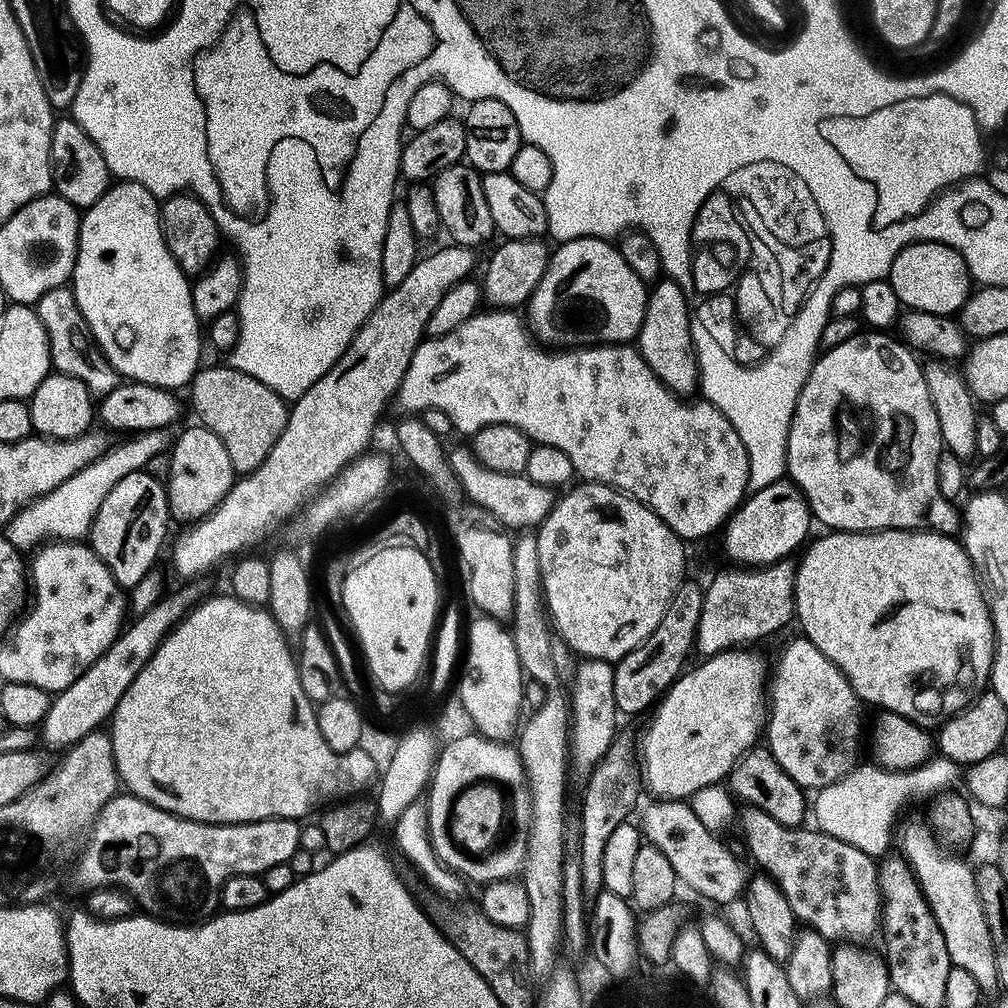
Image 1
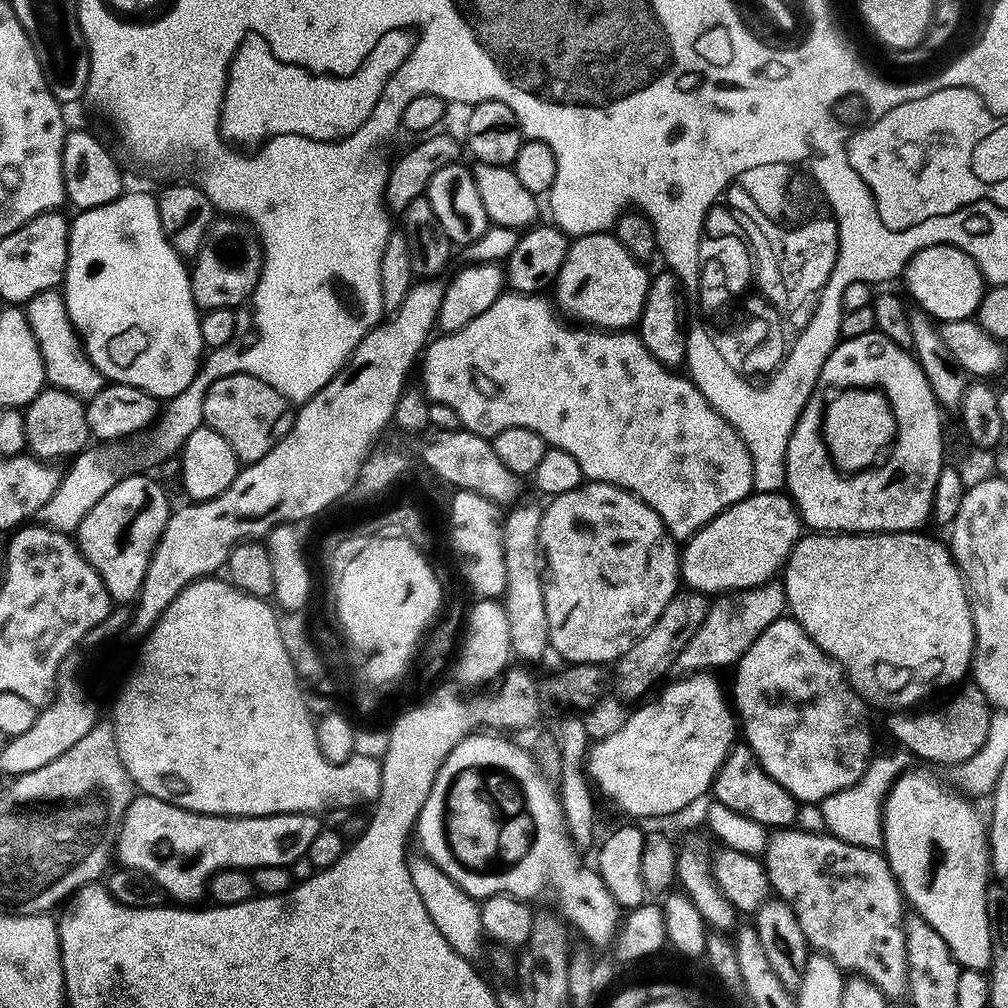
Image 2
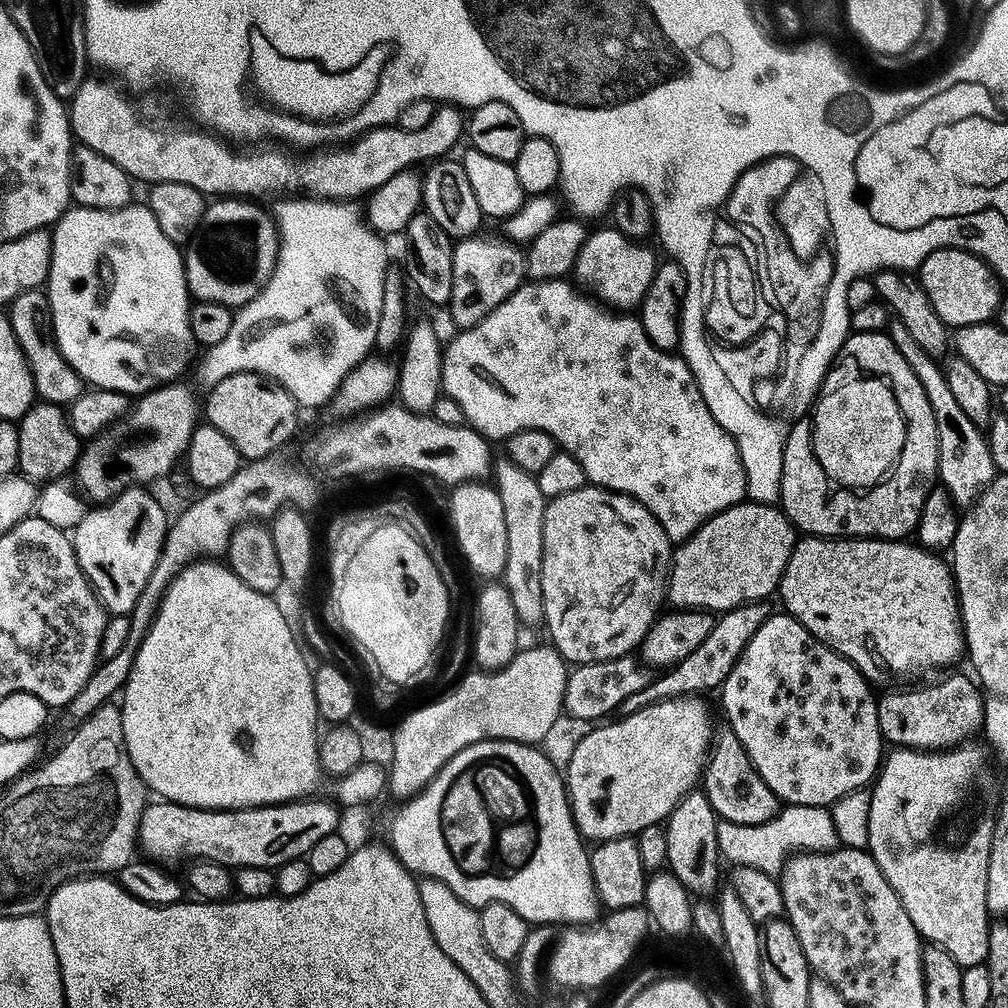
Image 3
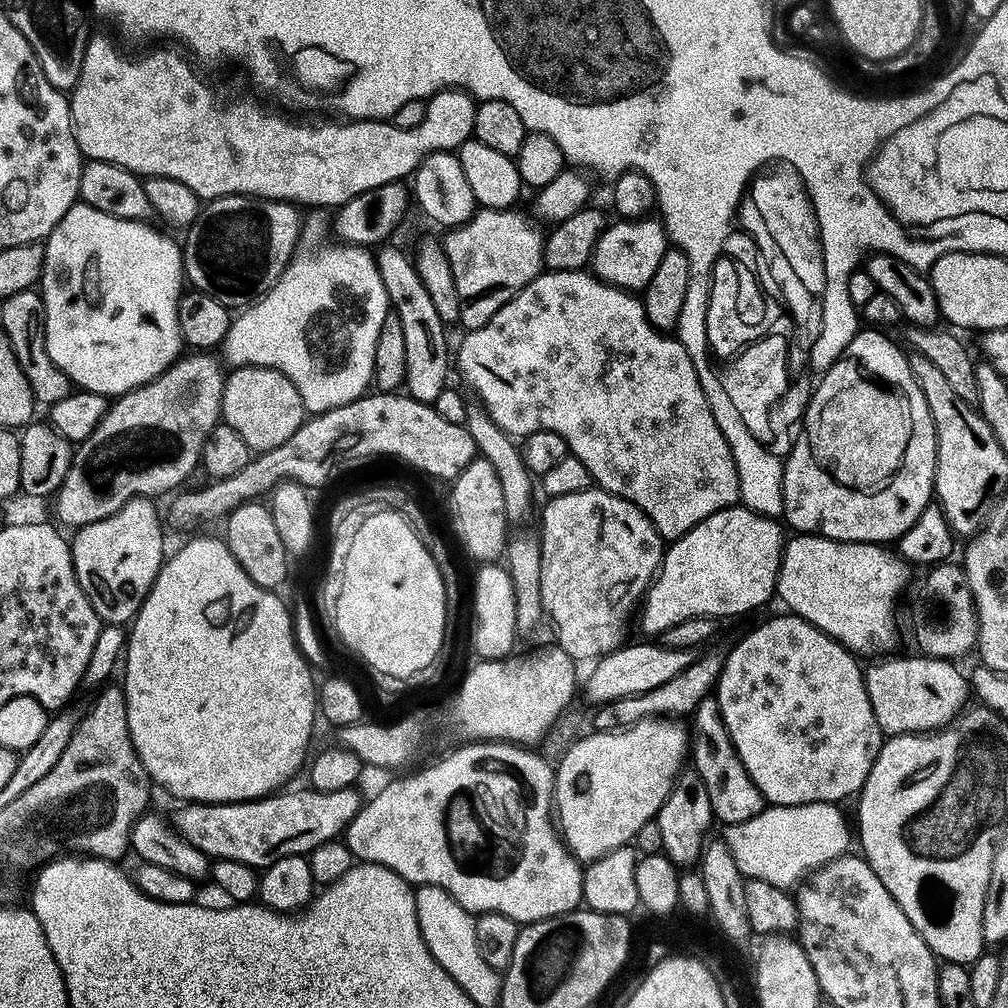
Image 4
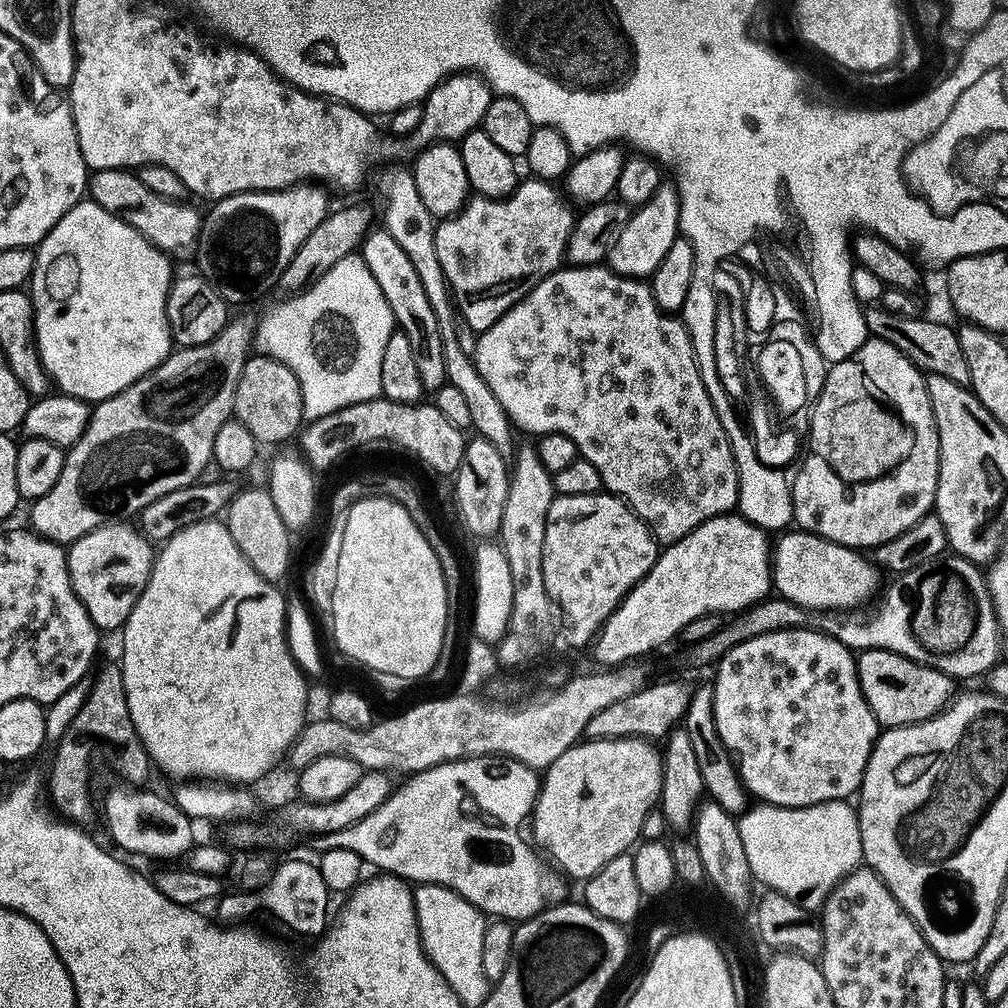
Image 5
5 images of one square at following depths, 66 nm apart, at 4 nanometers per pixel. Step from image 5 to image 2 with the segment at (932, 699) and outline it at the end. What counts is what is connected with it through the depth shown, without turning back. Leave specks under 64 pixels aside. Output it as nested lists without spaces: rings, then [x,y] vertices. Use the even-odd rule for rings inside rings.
[[[975,686],[961,687],[953,700],[945,702],[941,708],[924,710],[896,710],[891,713],[888,728],[896,738],[901,749],[908,749],[913,757],[933,760],[936,764],[951,766],[966,762],[982,750],[990,734],[990,724],[994,715],[993,705],[989,704],[986,694]]]

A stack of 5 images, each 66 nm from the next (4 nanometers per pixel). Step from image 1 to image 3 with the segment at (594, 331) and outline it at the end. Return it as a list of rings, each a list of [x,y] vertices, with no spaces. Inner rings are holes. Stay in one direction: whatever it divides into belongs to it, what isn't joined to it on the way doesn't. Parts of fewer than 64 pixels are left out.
[[[611,226],[600,228],[596,233],[594,231],[585,238],[585,244],[578,252],[576,264],[574,267],[574,280],[577,285],[587,295],[595,298],[599,303],[612,310],[632,310],[642,302],[646,290],[650,286],[650,278],[654,278],[658,257],[648,249],[649,245],[644,242],[637,242],[626,238]]]

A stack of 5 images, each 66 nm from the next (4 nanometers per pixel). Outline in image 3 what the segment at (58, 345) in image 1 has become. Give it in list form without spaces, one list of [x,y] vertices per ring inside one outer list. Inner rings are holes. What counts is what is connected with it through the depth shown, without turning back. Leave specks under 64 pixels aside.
[[[40,290],[18,294],[12,299],[6,314],[10,318],[10,324],[14,326],[14,334],[18,338],[18,344],[22,346],[22,354],[32,371],[32,381],[36,387],[37,397],[45,404],[71,406],[86,391],[86,384],[68,365],[66,358],[62,358],[52,338],[47,295]]]

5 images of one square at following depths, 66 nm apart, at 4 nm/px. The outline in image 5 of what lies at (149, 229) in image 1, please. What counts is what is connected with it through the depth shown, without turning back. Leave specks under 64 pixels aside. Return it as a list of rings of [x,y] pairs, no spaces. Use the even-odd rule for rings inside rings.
[[[85,198],[80,203],[75,204],[65,216],[56,223],[45,240],[41,240],[34,252],[34,263],[32,266],[32,275],[30,277],[30,295],[32,298],[32,315],[34,317],[34,331],[36,333],[36,353],[40,355],[42,366],[48,372],[49,381],[56,384],[61,393],[66,396],[76,396],[80,400],[89,402],[99,402],[105,400],[107,396],[118,394],[126,390],[138,378],[142,378],[159,366],[165,358],[170,355],[174,348],[172,331],[168,328],[168,289],[174,283],[172,276],[173,261],[165,256],[160,249],[155,248],[146,237],[138,234],[122,218],[102,210],[90,198]]]

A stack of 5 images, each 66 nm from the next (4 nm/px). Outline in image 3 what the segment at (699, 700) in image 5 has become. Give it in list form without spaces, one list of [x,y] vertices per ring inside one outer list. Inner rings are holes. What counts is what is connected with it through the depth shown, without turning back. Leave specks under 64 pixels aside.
[[[727,726],[721,727],[714,736],[714,743],[708,753],[708,762],[704,765],[702,773],[702,791],[710,806],[716,811],[717,817],[726,822],[754,826],[765,824],[767,820],[776,817],[782,807],[782,802],[762,782],[758,770],[750,762],[742,742],[734,734],[734,730]]]

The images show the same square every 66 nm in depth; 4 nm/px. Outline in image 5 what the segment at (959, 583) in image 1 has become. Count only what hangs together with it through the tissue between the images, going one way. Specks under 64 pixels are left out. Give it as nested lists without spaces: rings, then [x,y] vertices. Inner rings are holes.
[[[785,531],[774,544],[774,588],[781,597],[809,610],[856,610],[877,595],[882,572],[871,559],[863,560],[857,549],[835,544],[812,532],[792,531]]]

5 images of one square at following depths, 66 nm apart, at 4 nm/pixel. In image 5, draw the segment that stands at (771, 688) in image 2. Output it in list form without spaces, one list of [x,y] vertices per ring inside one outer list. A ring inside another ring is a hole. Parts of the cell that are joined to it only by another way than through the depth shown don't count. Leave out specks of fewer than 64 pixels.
[[[812,626],[783,628],[766,634],[758,634],[738,646],[734,646],[719,660],[715,672],[714,718],[718,726],[718,734],[722,738],[724,747],[734,757],[736,770],[740,773],[745,788],[757,801],[765,804],[777,804],[783,808],[805,808],[811,804],[825,804],[831,800],[847,801],[859,793],[860,784],[864,781],[864,771],[868,765],[868,759],[873,746],[876,745],[878,725],[858,682],[856,656],[853,649],[847,648],[842,642],[838,642],[833,636],[828,635],[827,632],[821,632]]]

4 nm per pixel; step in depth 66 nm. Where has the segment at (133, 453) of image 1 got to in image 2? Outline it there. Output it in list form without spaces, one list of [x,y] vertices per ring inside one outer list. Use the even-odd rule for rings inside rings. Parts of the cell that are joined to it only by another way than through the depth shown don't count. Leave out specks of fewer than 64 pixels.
[[[187,391],[167,401],[165,408],[168,409],[165,412],[163,409],[162,415],[153,429],[154,436],[141,444],[136,456],[132,456],[130,449],[124,448],[128,446],[117,447],[120,448],[117,452],[103,452],[100,448],[89,446],[79,452],[67,465],[67,467],[69,466],[68,472],[66,468],[58,490],[50,498],[50,502],[46,502],[42,513],[43,523],[58,532],[75,533],[76,529],[80,527],[82,518],[86,514],[90,514],[94,502],[98,502],[98,498],[102,498],[102,494],[106,494],[106,490],[110,490],[119,480],[137,470],[152,470],[148,468],[170,459],[171,456],[173,459],[184,447],[186,438],[190,438],[190,434],[194,434],[194,430],[204,424],[204,401],[197,397],[195,400],[192,395],[191,391]]]

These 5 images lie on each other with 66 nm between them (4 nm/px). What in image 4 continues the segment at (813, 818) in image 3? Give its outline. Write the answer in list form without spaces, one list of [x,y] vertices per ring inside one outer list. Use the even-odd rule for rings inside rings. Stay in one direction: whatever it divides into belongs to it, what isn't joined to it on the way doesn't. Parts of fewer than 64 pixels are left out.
[[[814,802],[813,804],[774,804],[765,807],[754,818],[746,822],[729,824],[723,829],[722,839],[734,854],[741,874],[748,880],[765,880],[785,890],[797,887],[809,874],[817,871],[823,864],[845,855],[848,843],[854,836],[848,833],[848,820],[839,812],[836,804]]]

